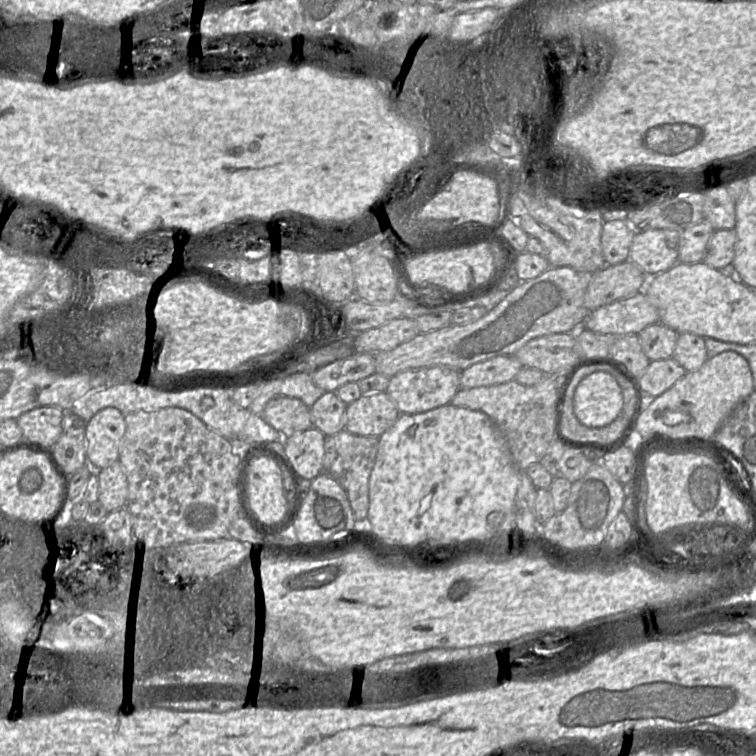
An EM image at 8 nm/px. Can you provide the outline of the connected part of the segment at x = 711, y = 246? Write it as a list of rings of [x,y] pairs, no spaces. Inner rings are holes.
[[[735,229],[715,230],[707,244],[703,262],[720,270],[733,262],[736,251]]]

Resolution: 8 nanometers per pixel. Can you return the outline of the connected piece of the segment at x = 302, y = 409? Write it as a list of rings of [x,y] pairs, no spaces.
[[[278,396],[265,406],[261,416],[271,427],[282,433],[284,439],[313,427],[310,408],[297,398]]]

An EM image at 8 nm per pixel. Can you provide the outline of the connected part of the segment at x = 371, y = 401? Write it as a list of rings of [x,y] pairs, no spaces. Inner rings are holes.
[[[386,391],[361,395],[346,407],[345,430],[358,436],[379,437],[394,425],[400,414]]]

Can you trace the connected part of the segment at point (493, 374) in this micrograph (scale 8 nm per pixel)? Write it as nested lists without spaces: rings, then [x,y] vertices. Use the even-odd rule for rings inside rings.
[[[502,355],[476,363],[461,371],[460,389],[507,383],[523,368],[515,355]]]

